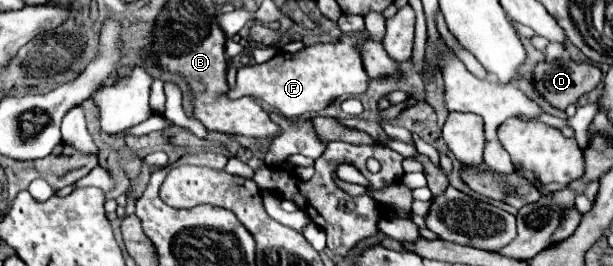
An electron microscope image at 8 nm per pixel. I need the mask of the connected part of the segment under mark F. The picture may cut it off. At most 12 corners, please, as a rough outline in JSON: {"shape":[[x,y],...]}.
{"shape":[[342,32],[242,66],[230,98],[256,98],[288,120],[362,94],[360,46]]}

